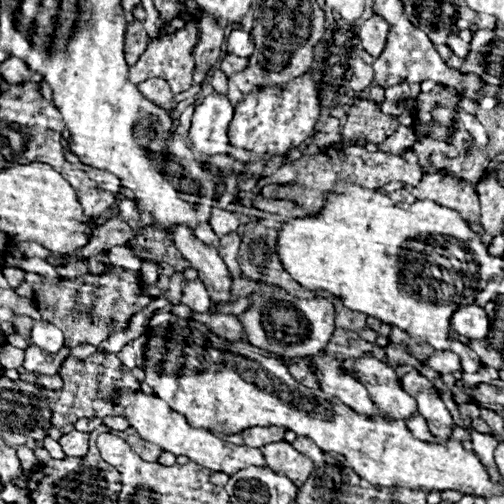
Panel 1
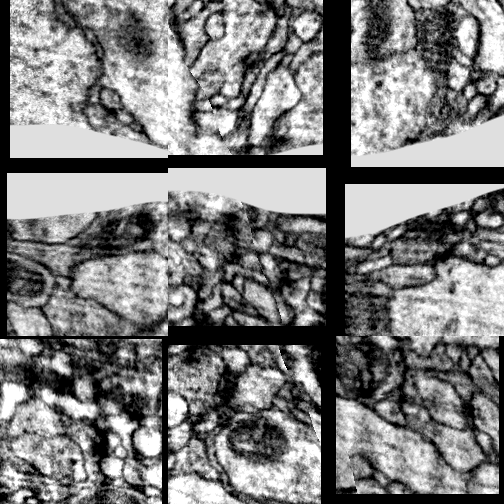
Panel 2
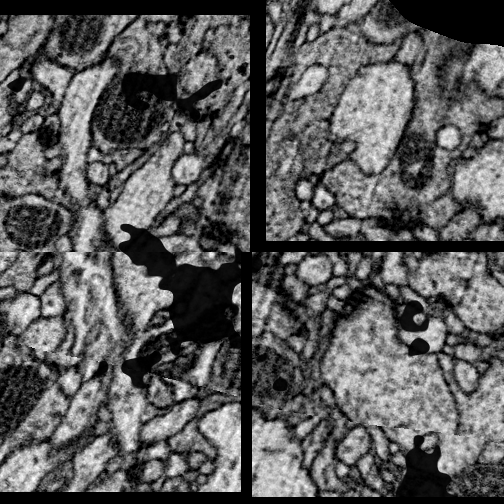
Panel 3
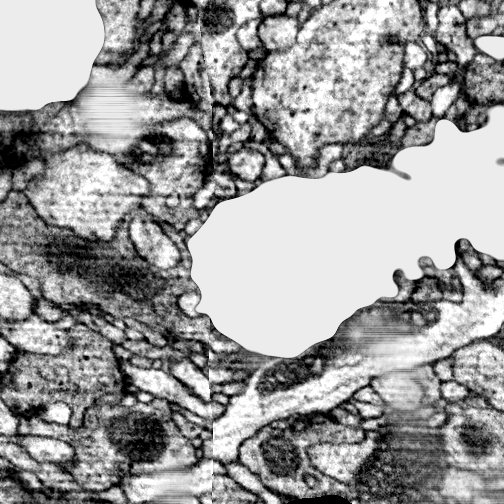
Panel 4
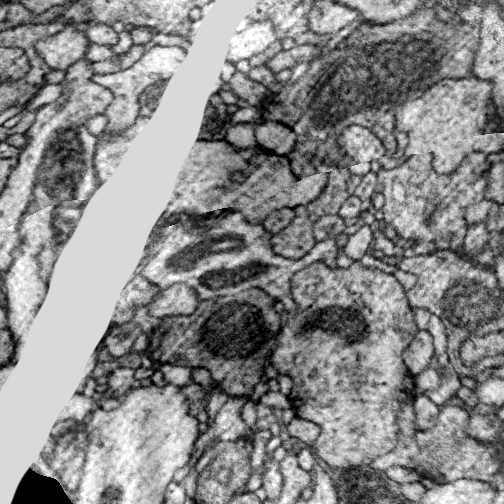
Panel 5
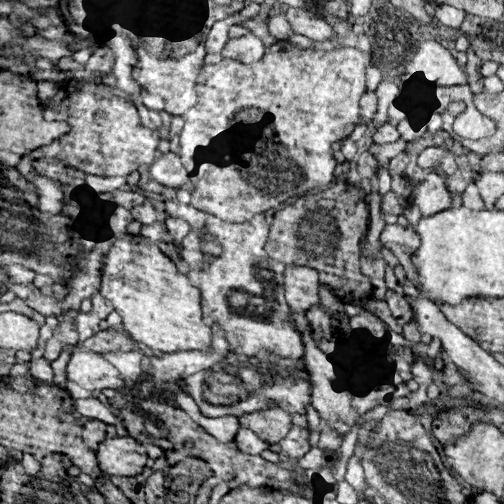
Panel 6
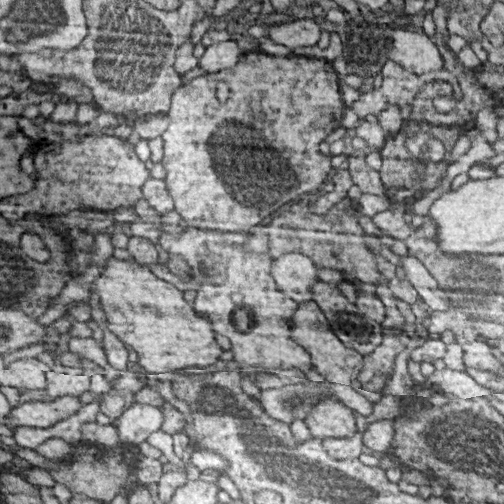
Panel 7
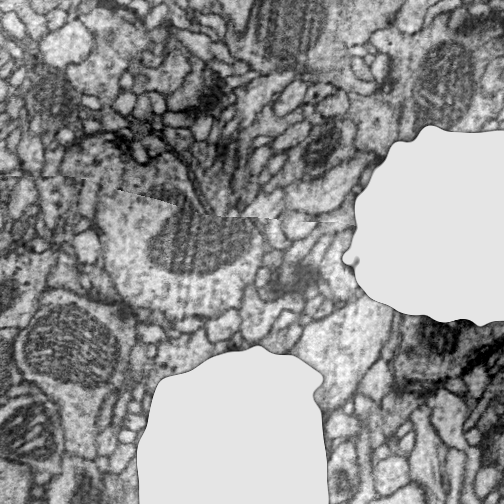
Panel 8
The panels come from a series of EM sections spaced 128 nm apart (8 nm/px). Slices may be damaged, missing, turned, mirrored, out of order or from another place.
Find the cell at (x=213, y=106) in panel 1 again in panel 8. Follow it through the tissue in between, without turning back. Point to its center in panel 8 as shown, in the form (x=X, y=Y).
(x=87, y=245)

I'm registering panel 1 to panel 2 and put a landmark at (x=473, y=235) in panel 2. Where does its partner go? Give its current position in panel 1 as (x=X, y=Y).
(x=384, y=173)

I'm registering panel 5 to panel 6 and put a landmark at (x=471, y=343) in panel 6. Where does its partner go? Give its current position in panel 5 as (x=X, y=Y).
(x=68, y=421)

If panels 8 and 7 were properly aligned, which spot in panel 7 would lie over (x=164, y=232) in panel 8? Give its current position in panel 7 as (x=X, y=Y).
(x=251, y=128)

